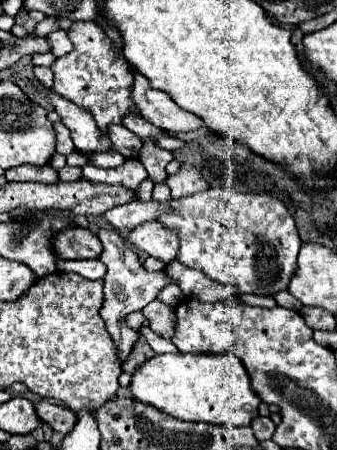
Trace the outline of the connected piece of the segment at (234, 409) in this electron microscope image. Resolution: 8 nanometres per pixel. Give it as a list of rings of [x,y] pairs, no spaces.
[[[156,354],[142,362],[130,382],[132,398],[178,420],[246,426],[258,416],[260,398],[252,392],[248,372],[234,354]]]

